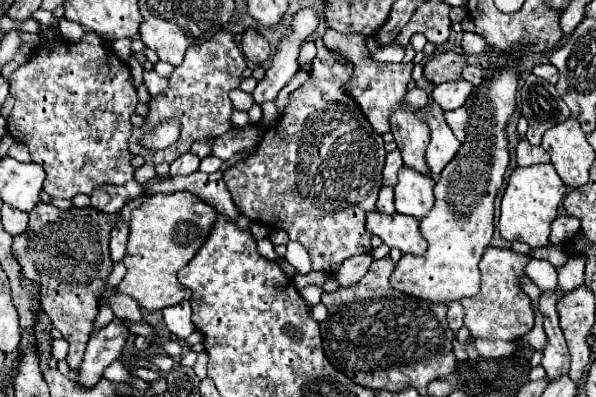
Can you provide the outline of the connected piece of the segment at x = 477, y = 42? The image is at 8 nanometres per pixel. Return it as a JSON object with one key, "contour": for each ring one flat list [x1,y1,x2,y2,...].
{"contour":[[464,32,462,48,466,54,484,54,486,52,486,40,476,32]]}

